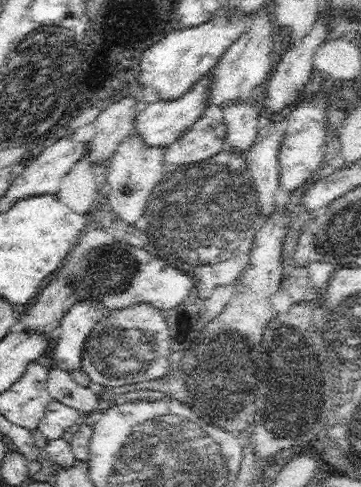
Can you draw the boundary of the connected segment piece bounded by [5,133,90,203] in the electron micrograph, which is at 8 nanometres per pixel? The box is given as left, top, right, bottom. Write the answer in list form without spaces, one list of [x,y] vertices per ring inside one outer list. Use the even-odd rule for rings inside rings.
[[[68,133],[68,137],[57,140],[50,148],[44,149],[44,152],[20,174],[12,185],[6,190],[5,197],[10,202],[18,202],[21,199],[34,197],[42,194],[56,196],[59,192],[62,179],[68,174],[75,163],[85,158],[90,150],[89,143],[74,141]]]

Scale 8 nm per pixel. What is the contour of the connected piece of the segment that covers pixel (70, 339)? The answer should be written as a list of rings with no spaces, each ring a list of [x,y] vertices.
[[[78,299],[68,308],[60,325],[60,336],[53,342],[55,367],[72,372],[81,368],[82,346],[94,324],[106,316],[105,306],[94,299]]]

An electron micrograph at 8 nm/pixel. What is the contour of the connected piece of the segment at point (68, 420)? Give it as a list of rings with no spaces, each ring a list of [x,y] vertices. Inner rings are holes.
[[[52,399],[40,421],[39,430],[48,441],[57,440],[62,438],[67,430],[74,430],[82,417],[79,410]]]

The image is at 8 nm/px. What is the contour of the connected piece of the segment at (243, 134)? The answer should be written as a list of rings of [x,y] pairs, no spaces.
[[[230,102],[221,107],[226,125],[226,140],[236,151],[246,153],[253,145],[258,135],[258,118],[262,113],[255,102]]]

